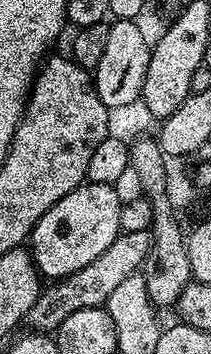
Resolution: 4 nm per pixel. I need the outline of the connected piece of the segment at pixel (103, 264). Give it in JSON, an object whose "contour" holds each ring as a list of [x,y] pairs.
{"contour":[[[150,229],[143,232],[131,232],[118,234],[115,241],[103,252],[101,257],[79,268],[71,276],[63,277],[46,285],[41,294],[31,306],[26,318],[26,323],[37,332],[53,332],[72,312],[82,308],[91,308],[106,305],[106,302],[118,285],[126,278],[138,273],[143,267],[146,256],[153,246],[153,236]]]}

